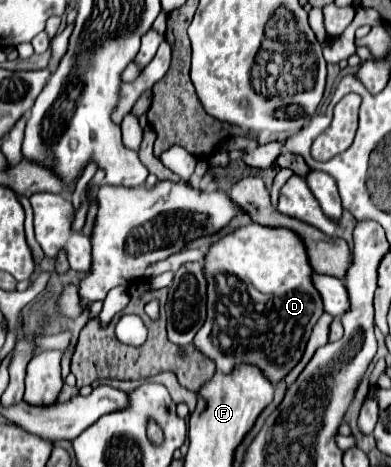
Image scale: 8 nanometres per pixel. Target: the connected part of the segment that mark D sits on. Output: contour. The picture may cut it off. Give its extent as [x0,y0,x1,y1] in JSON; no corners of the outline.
[194,223,324,383]

